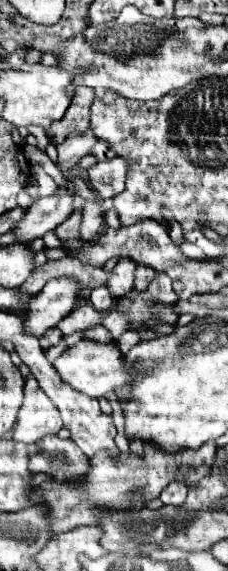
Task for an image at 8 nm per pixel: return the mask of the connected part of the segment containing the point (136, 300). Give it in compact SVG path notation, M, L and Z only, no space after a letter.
M157 273L145 291L131 289L131 293L123 295L123 299L117 301L117 309L123 311L133 323L143 323L151 317L161 317L163 321L173 325L179 317L177 311L171 311L171 305L175 303L175 291L167 273Z

